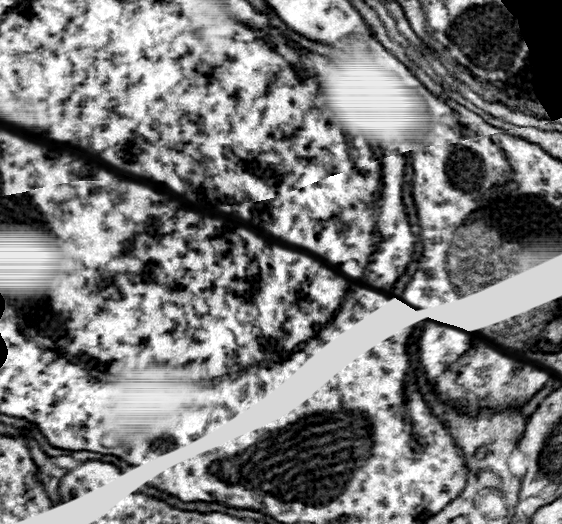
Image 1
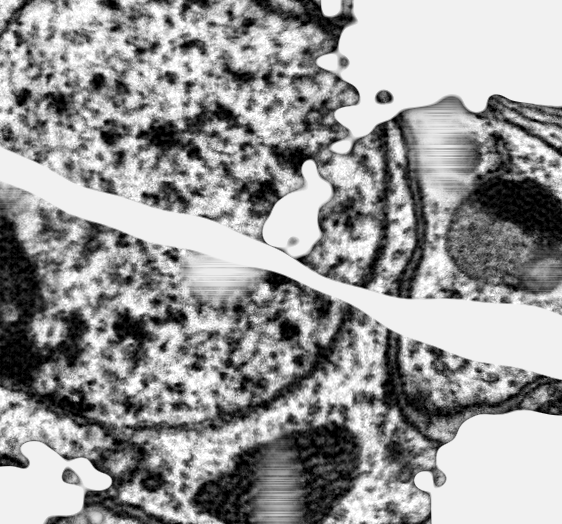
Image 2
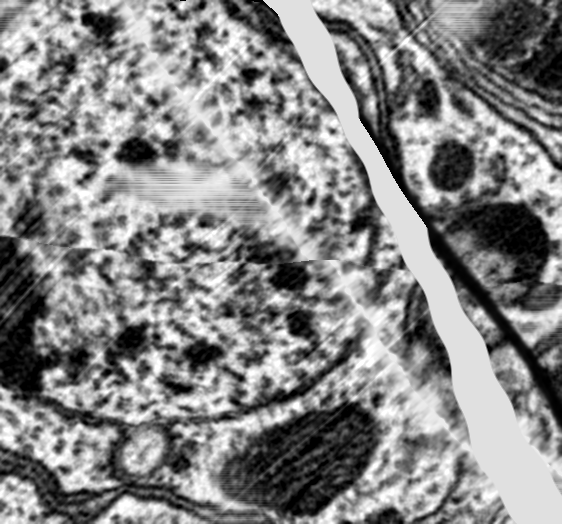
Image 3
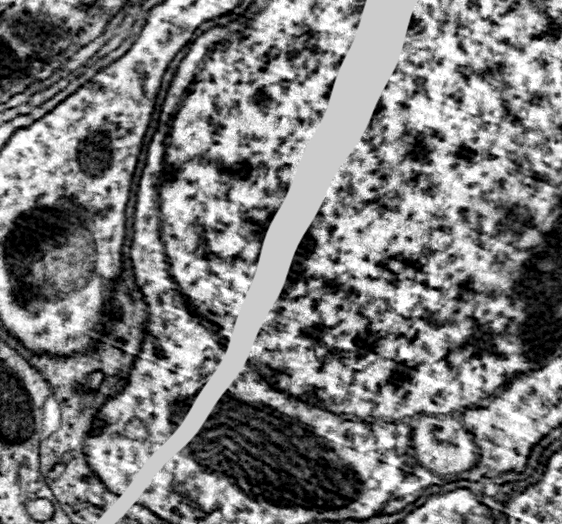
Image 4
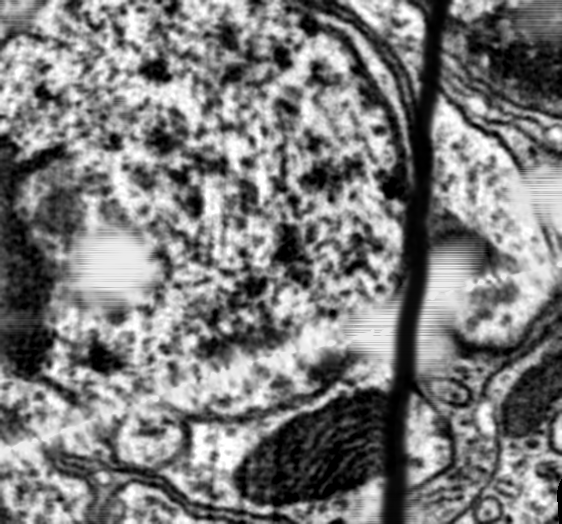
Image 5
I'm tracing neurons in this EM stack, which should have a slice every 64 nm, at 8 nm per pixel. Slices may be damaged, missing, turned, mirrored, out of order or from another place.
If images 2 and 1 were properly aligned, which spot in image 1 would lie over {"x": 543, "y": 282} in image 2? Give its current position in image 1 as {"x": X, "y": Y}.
{"x": 555, "y": 343}

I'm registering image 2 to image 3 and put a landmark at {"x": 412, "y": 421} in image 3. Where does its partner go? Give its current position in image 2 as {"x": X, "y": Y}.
{"x": 403, "y": 435}

